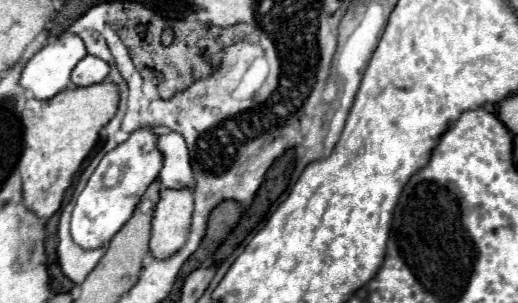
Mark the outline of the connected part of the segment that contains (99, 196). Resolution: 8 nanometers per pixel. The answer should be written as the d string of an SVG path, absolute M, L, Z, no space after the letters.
M152 126L134 130L126 142L110 150L90 176L74 206L70 224L74 242L86 250L106 246L110 238L130 220L142 194L160 174L160 164L164 164L164 156L160 156L160 150L156 148L156 132Z

